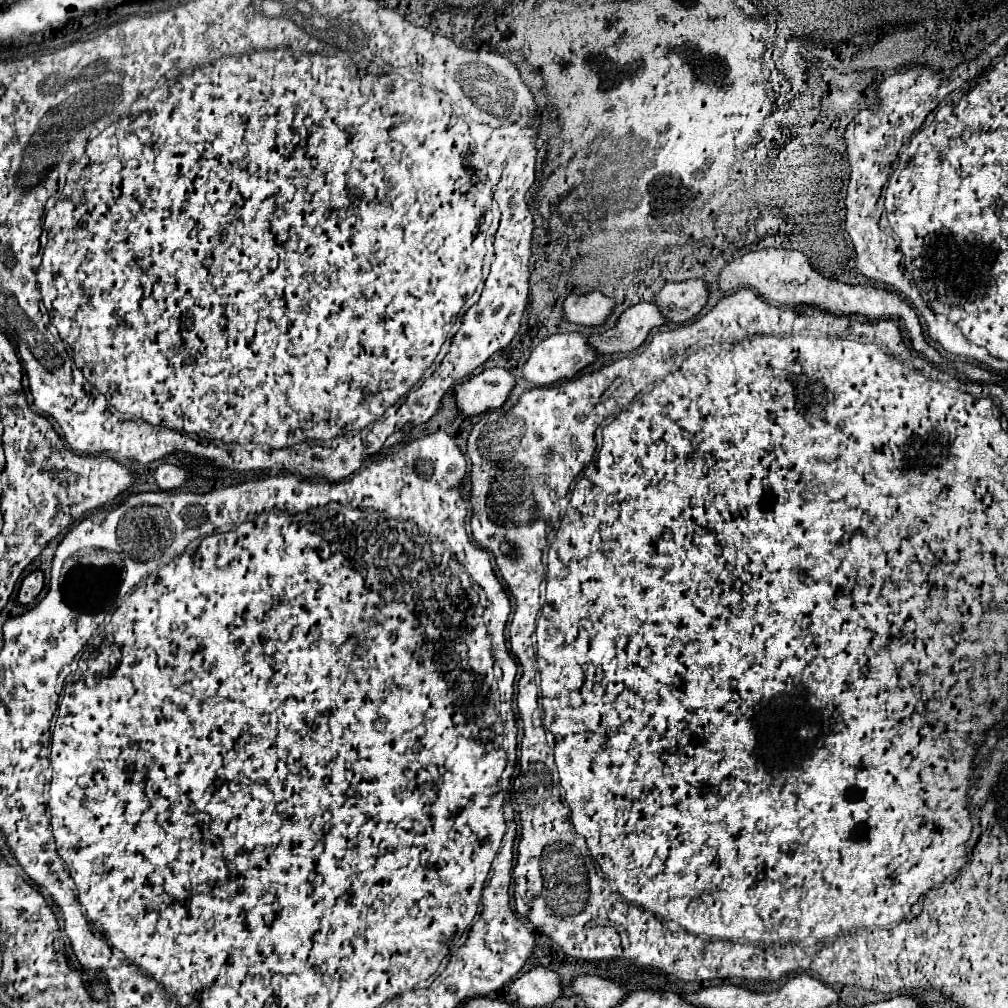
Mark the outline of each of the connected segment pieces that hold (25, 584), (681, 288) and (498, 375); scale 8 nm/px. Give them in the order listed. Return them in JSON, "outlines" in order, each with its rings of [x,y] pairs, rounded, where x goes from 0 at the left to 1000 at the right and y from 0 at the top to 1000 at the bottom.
{"outlines":[[[[34,566],[30,568],[24,576],[22,576],[22,582],[20,582],[20,588],[18,588],[18,596],[22,600],[30,600],[42,586],[44,582],[44,570],[42,566]]],[[[685,277],[679,281],[663,281],[653,293],[651,301],[663,318],[681,320],[690,314],[702,301],[702,283],[698,277]]],[[[480,366],[452,384],[452,400],[460,412],[476,412],[480,408],[496,406],[510,384],[512,376],[504,366]]]]}

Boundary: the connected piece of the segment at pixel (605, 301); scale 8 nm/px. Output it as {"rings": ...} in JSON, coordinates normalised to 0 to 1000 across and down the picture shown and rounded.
{"rings":[[[595,289],[565,293],[560,297],[560,314],[575,322],[599,322],[601,316],[607,313],[609,303],[611,299],[597,293]]]}

